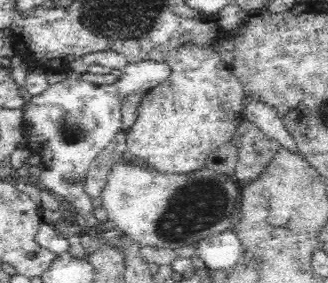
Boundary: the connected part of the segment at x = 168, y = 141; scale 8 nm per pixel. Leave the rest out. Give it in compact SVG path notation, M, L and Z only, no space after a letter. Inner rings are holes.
M214 42L207 49L187 43L169 55L165 62L171 66L171 75L142 94L135 122L126 134L127 155L133 155L162 172L190 172L206 164L207 156L213 149L232 139L235 130L246 119L242 106L246 93L229 65L223 63L212 50L213 46Z

